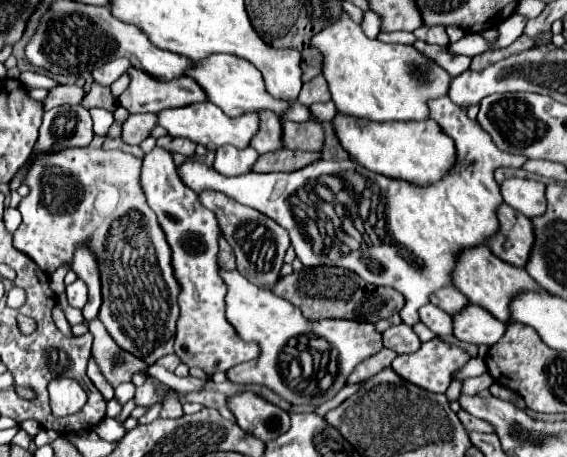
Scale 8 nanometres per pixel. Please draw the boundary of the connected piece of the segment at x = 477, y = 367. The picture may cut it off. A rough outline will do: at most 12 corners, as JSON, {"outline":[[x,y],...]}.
{"outline":[[471,359],[459,373],[453,373],[455,381],[465,381],[485,373],[483,359]]}

